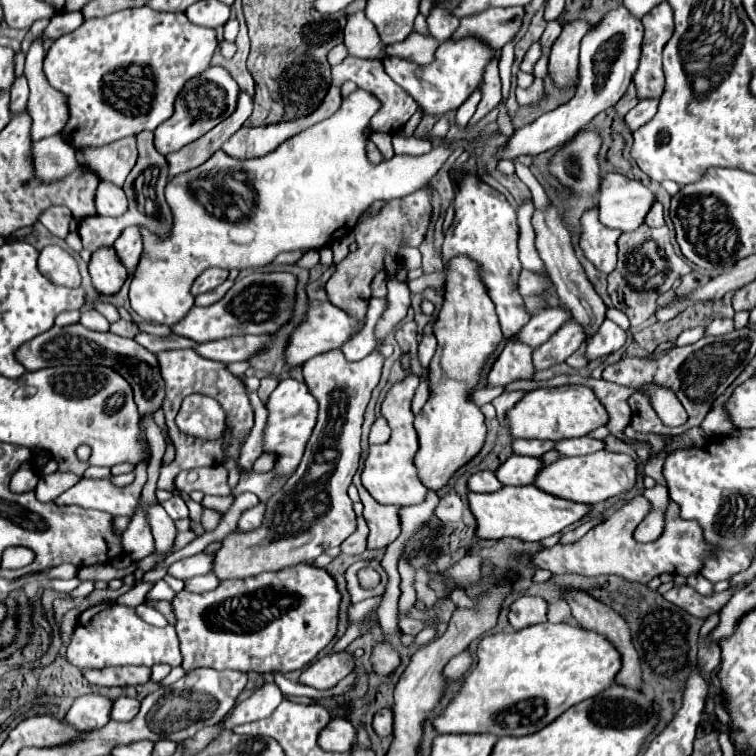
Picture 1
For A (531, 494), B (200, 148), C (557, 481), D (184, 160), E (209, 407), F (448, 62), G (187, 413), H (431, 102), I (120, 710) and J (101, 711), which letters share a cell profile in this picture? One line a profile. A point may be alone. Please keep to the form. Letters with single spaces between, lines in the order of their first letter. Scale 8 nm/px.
A
B D
C
E G
F H
I
J

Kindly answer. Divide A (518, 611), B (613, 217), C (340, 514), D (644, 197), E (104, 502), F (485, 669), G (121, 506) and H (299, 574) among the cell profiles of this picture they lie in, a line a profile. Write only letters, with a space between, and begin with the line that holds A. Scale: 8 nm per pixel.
A
B D
C
E G
F
H

